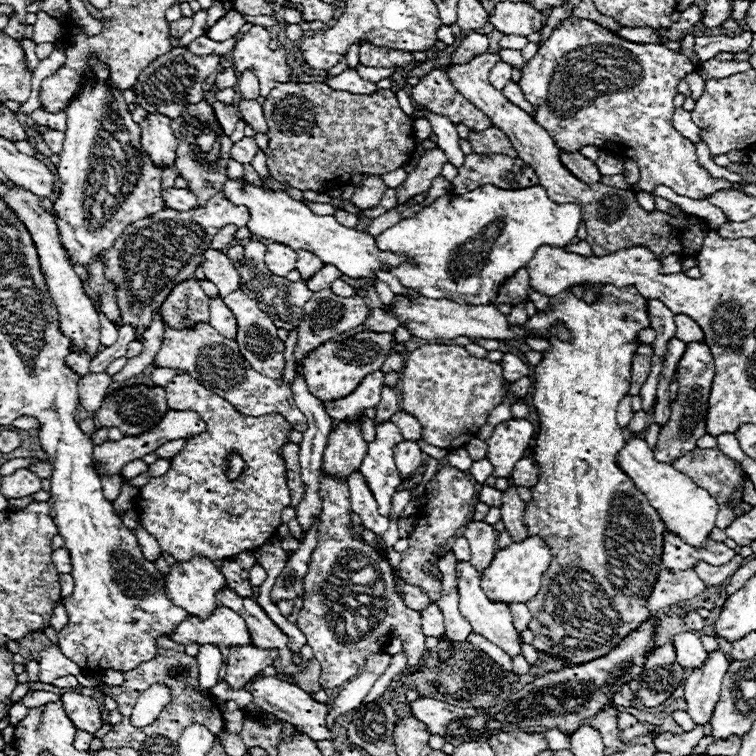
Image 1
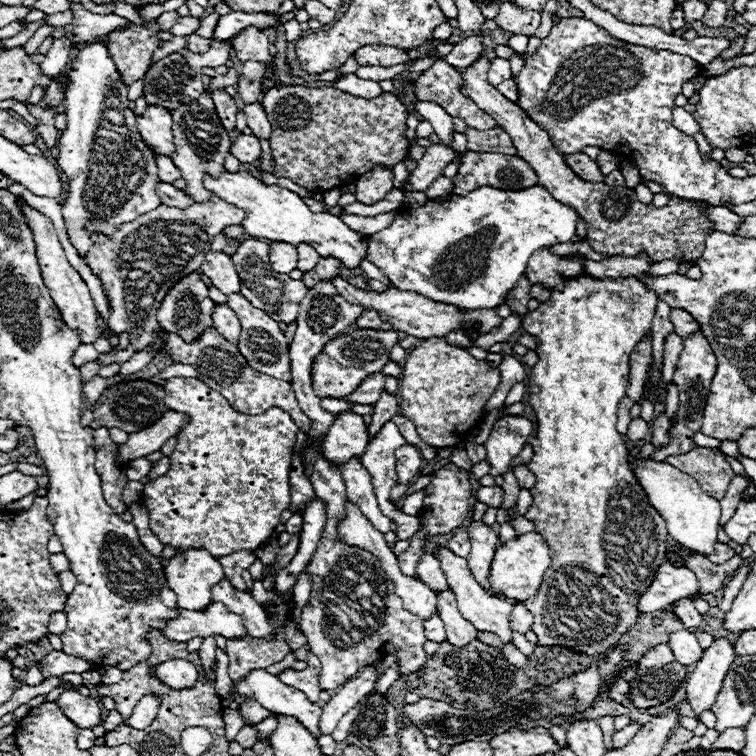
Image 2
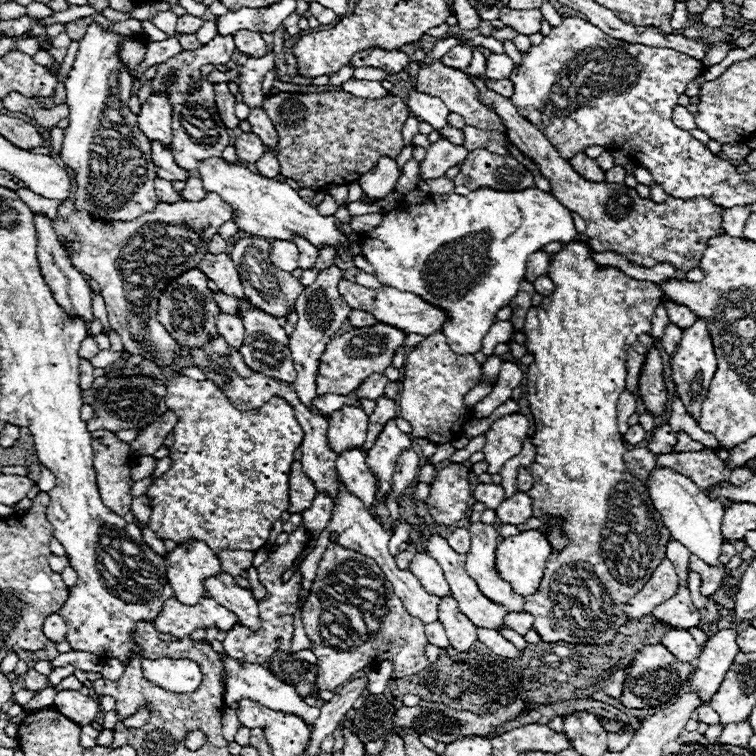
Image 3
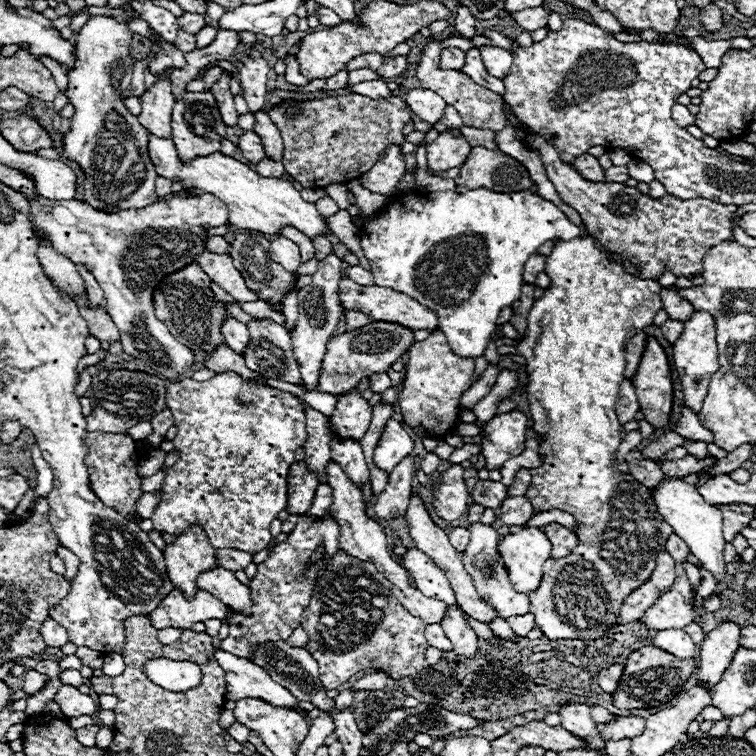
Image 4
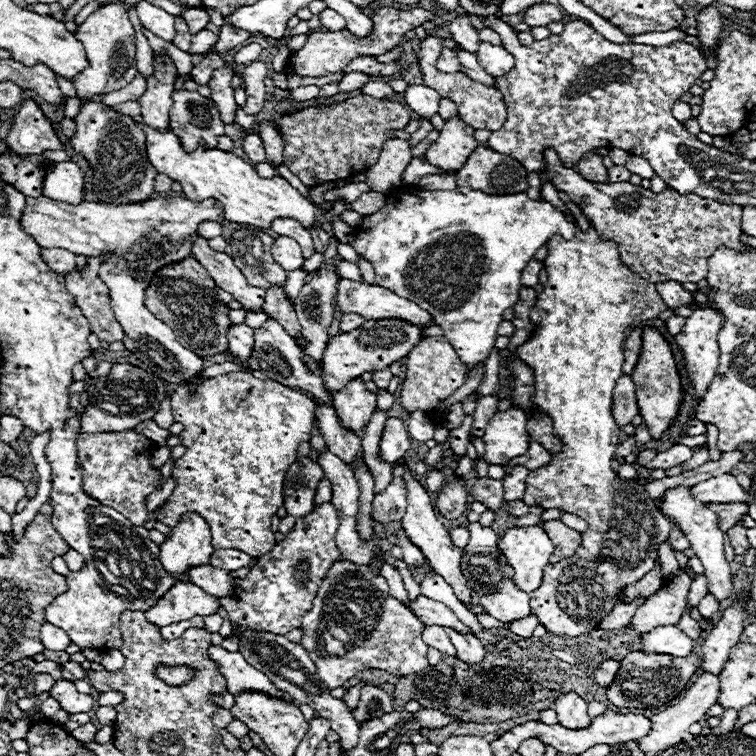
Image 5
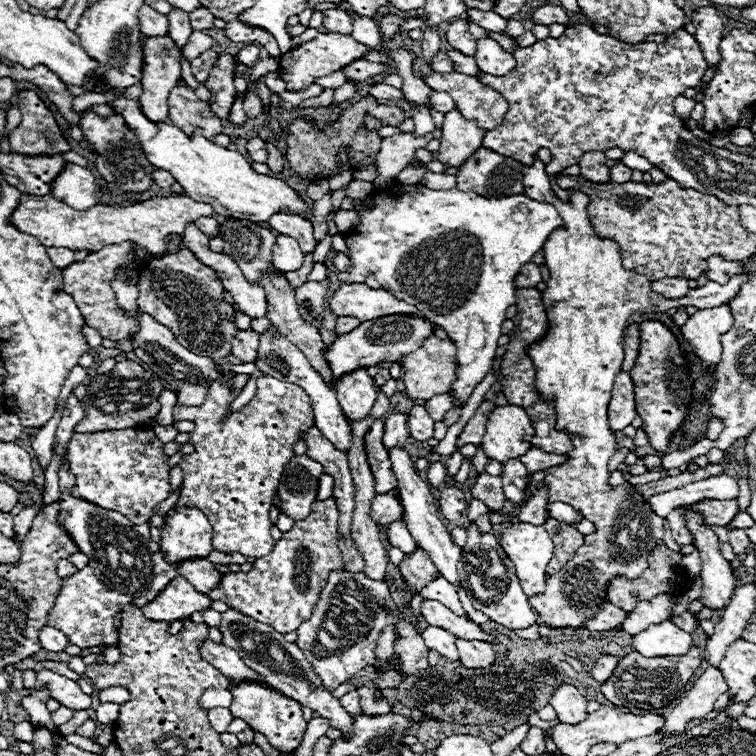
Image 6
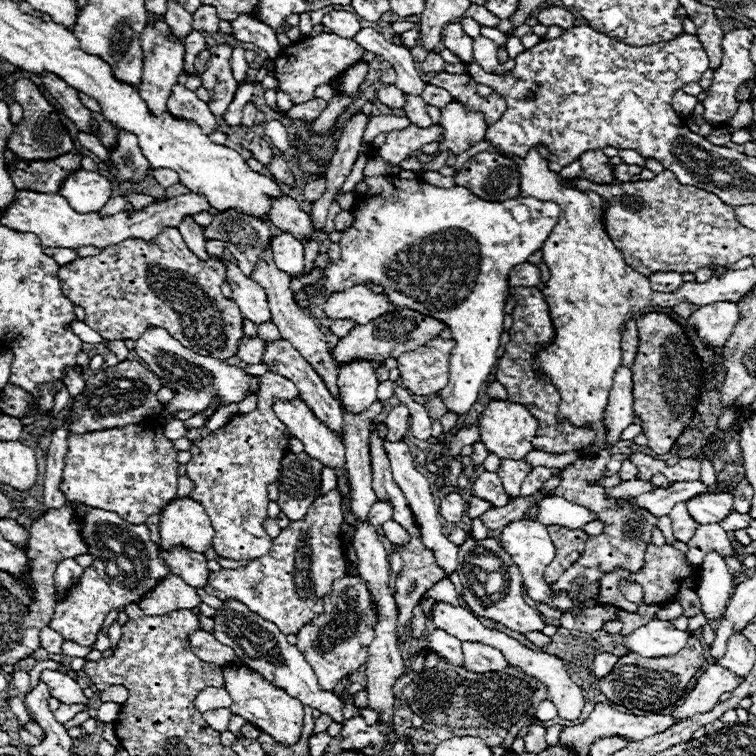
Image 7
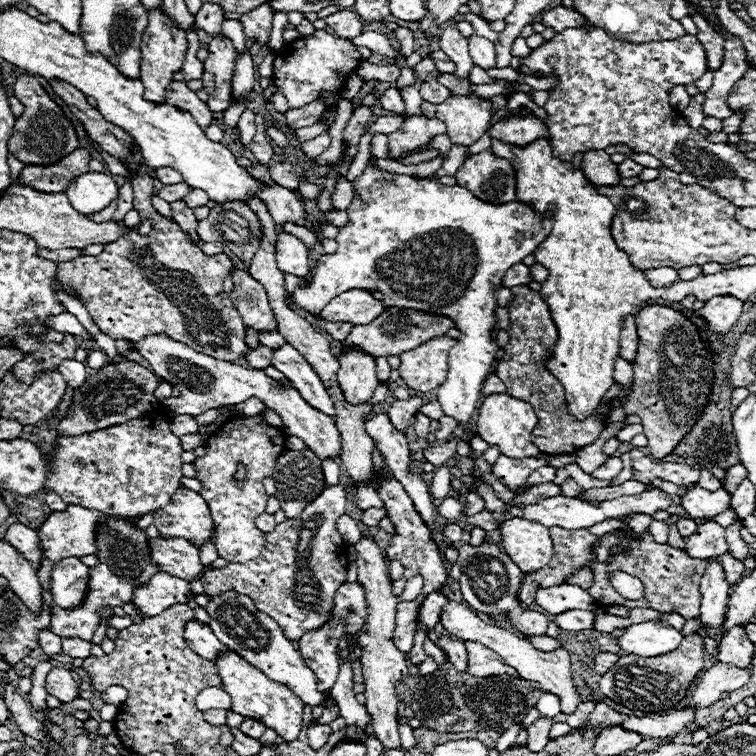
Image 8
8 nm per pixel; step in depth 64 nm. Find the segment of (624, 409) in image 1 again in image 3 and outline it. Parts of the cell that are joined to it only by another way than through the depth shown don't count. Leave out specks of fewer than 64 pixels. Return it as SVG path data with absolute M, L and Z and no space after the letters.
M624 390L618 398L618 404L616 404L616 410L618 410L618 428L622 432L628 430L628 418L636 412L636 398L628 394L628 390Z

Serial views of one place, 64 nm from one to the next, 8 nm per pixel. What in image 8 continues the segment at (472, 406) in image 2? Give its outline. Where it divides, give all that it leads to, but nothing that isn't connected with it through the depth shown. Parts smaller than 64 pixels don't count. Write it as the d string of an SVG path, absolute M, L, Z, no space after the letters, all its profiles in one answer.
M438 336L430 342L408 350L400 356L400 378L416 392L430 392L446 380L448 352L456 344L454 338Z

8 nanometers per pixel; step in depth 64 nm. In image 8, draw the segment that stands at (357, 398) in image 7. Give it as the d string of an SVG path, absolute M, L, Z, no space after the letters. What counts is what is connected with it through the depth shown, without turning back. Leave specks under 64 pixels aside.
M352 346L340 352L338 356L340 372L338 382L344 390L348 402L364 404L372 398L380 380L376 378L376 360L372 354L364 354L362 348Z

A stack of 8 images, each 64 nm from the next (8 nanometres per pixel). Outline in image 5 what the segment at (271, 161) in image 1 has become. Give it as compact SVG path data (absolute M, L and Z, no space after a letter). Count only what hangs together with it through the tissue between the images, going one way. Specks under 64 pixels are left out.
M366 94L324 110L304 108L278 120L284 140L284 166L296 174L304 186L346 180L352 174L368 170L378 160L382 144L388 138L394 138L390 130L404 128L408 120L410 114L402 104L378 100Z

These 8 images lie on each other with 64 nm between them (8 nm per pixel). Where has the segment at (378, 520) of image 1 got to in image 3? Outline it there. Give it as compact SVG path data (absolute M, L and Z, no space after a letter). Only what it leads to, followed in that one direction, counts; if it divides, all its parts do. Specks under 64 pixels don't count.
M358 448L352 450L344 450L342 454L338 454L336 458L336 470L342 478L342 482L346 484L346 488L356 494L366 506L368 510L372 508L374 502L374 494L376 494L376 486L374 486L374 476L366 464L364 452Z

